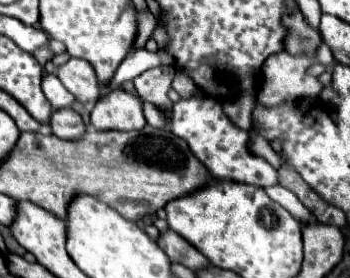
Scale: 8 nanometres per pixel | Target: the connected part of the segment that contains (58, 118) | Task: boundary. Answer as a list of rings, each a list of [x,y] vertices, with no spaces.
[[[59,109],[51,115],[51,133],[59,139],[67,141],[79,141],[85,135],[87,127],[81,119],[81,115],[73,109]]]

